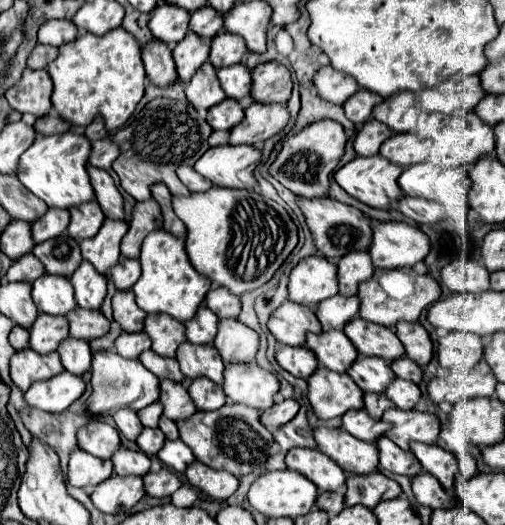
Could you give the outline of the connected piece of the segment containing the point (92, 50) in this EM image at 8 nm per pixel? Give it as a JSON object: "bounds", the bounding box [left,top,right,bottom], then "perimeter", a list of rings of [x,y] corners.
{"bounds":[47,28,145,132],"perimeter":[[[123,28],[105,36],[81,34],[77,40],[59,46],[59,56],[47,66],[47,72],[53,80],[53,108],[71,126],[85,128],[95,114],[101,114],[107,130],[113,132],[129,120],[145,90],[141,46]]]}

